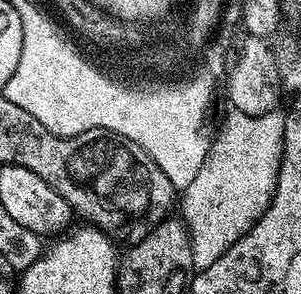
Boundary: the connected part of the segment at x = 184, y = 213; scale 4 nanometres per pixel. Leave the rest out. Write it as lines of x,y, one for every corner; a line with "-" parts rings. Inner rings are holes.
229,109
228,114
216,136
211,141
210,150
207,154
200,172
194,177
186,189
183,189
180,200
181,217
189,229
192,264
195,271
208,268
216,264
236,240
240,240
250,231
256,220
270,206
271,198
275,192
276,180
279,176
279,166
283,156
283,136
285,115
278,110
268,113
250,114

